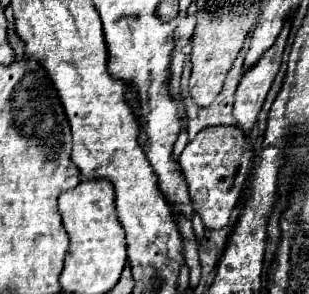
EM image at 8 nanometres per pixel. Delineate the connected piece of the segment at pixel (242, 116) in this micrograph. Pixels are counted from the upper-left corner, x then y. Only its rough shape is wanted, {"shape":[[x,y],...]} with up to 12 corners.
{"shape":[[284,22],[274,46],[240,78],[234,118],[244,134],[278,74],[290,32]]}

